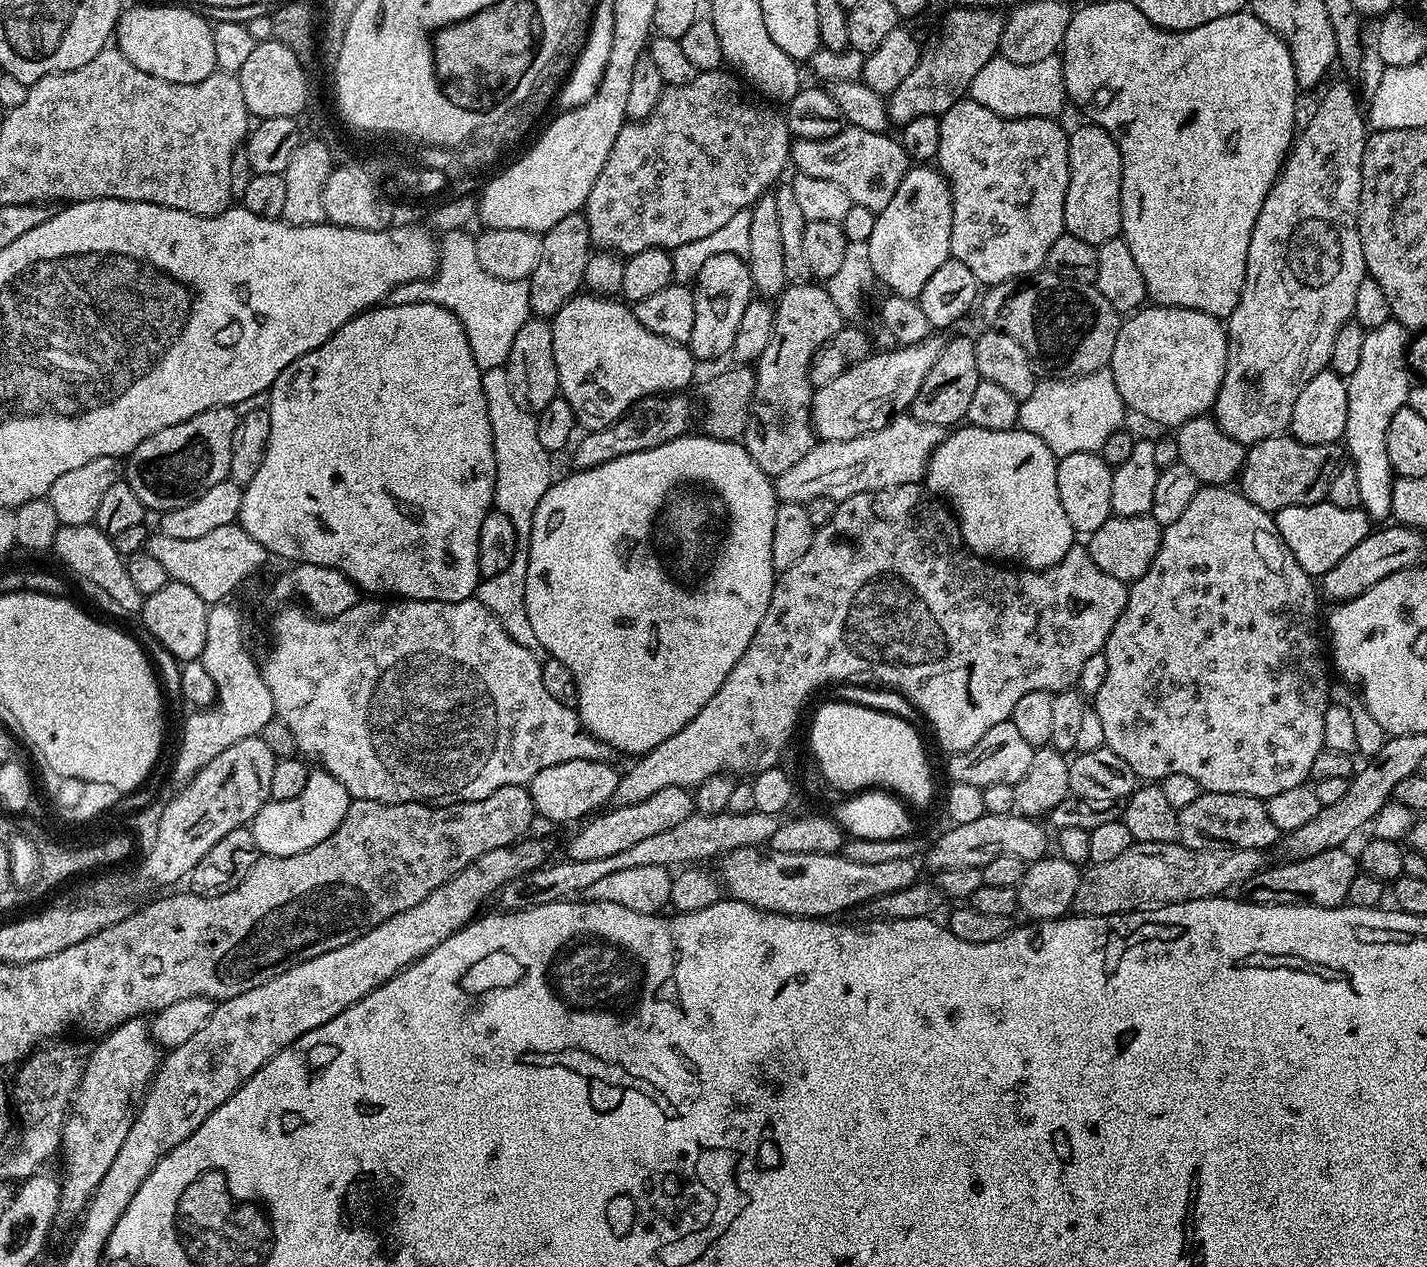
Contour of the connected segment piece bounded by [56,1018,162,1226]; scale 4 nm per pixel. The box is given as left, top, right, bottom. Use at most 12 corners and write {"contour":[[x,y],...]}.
{"contour":[[147,1019],[87,1053],[56,1224],[79,1221],[160,1067]]}

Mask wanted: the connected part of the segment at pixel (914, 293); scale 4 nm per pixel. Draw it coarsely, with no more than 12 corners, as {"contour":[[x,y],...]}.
{"contour":[[912,166],[877,215],[875,279],[917,299],[950,259],[952,192]]}

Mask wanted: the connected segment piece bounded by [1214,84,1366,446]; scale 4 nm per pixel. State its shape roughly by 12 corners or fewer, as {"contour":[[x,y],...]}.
{"contour":[[1332,84],[1250,234],[1216,425],[1289,431],[1366,278]]}

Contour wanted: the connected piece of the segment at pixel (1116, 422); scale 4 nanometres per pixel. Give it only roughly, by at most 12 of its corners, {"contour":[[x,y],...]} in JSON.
{"contour":[[1109,369],[1044,378],[1018,424],[1058,458],[1123,427]]}

